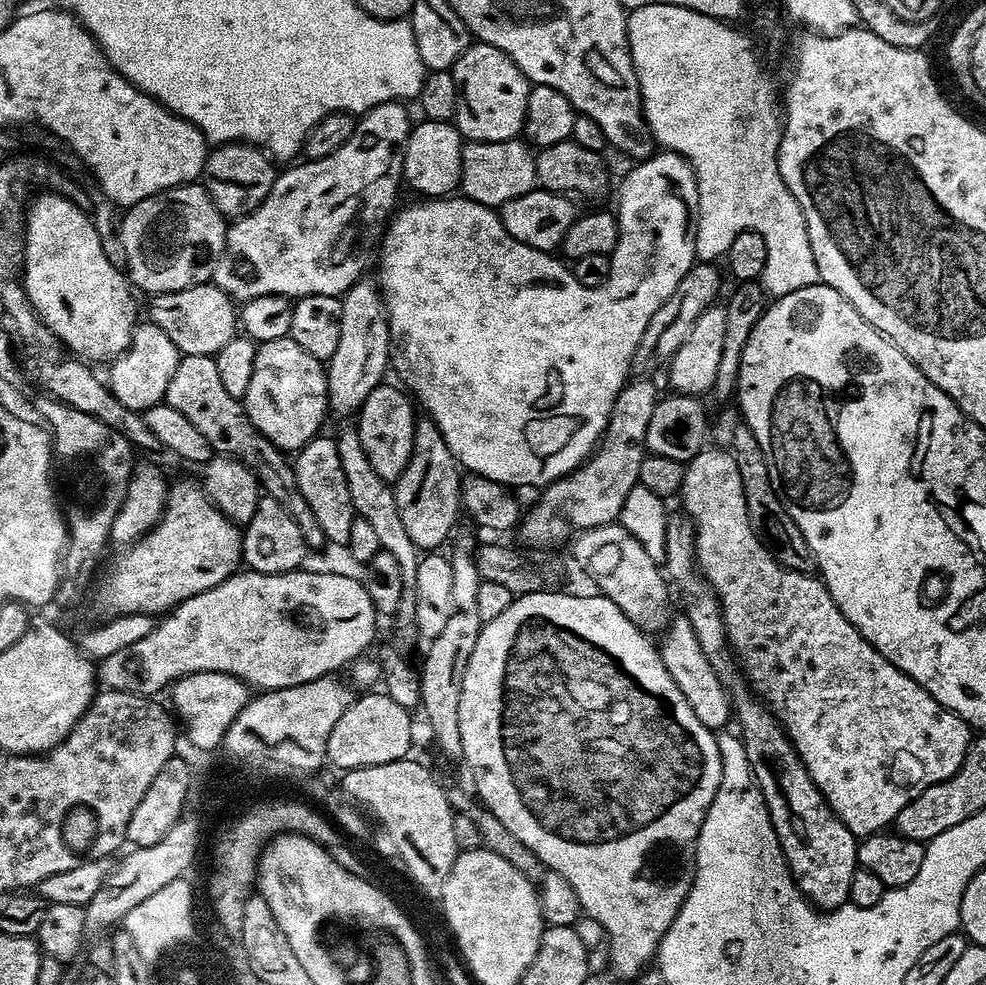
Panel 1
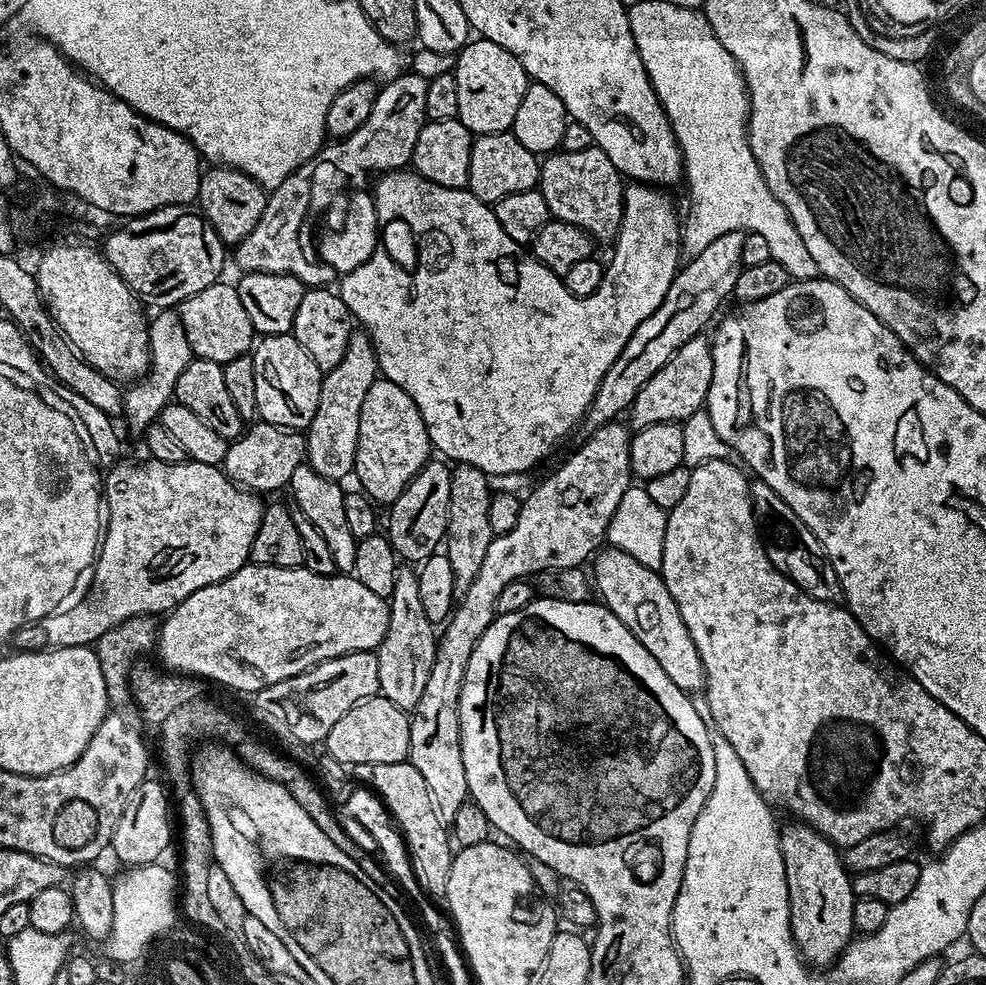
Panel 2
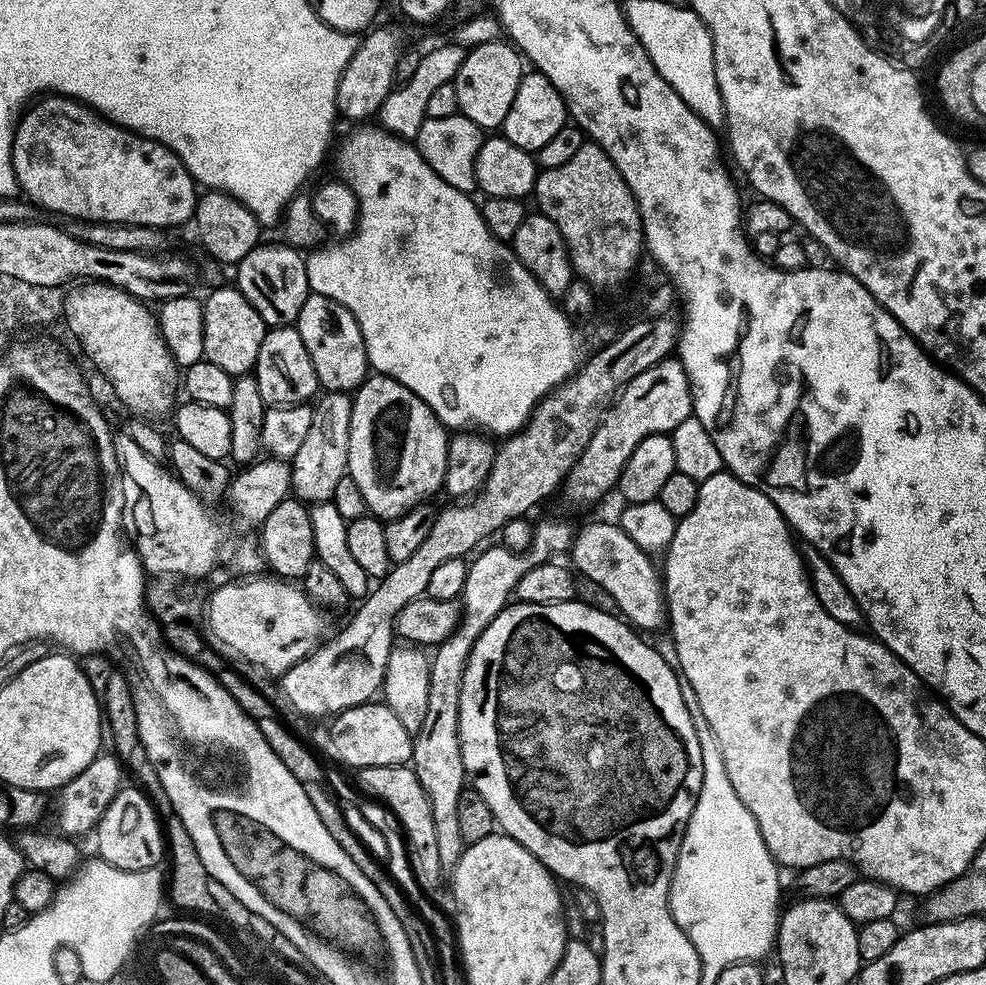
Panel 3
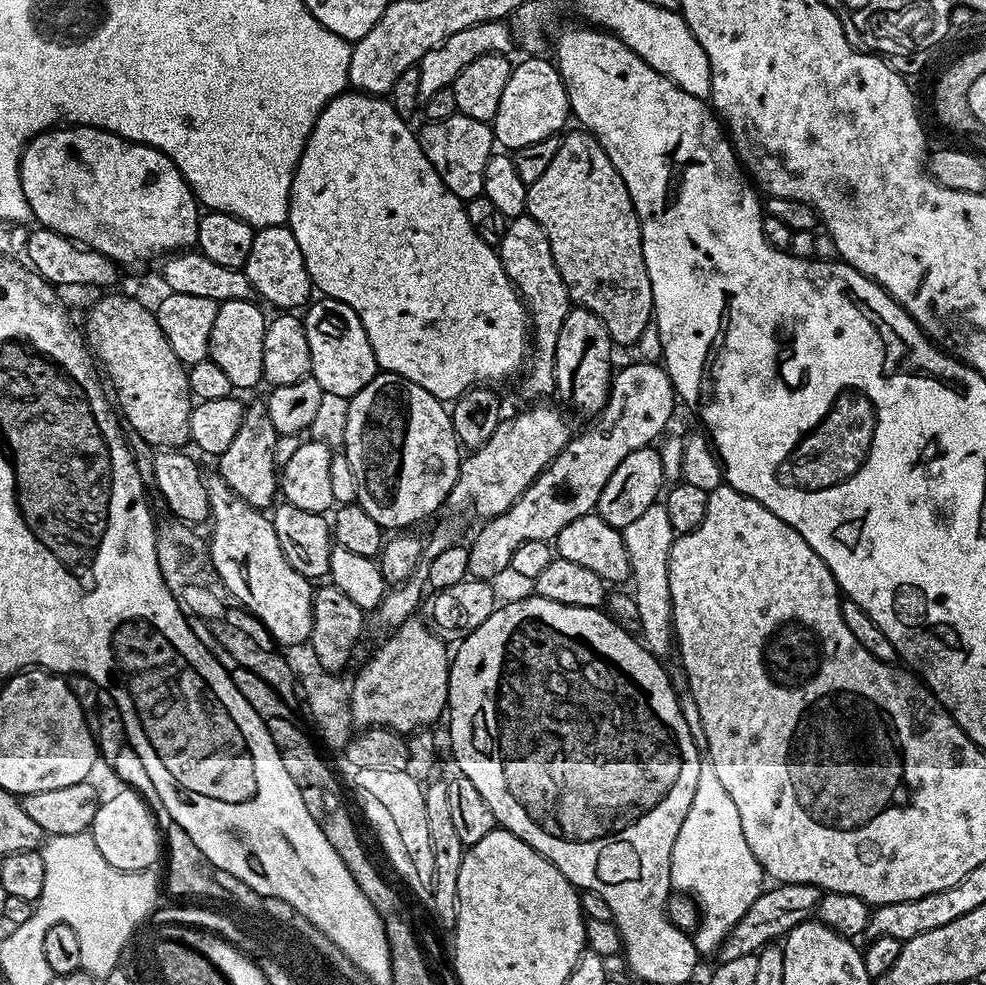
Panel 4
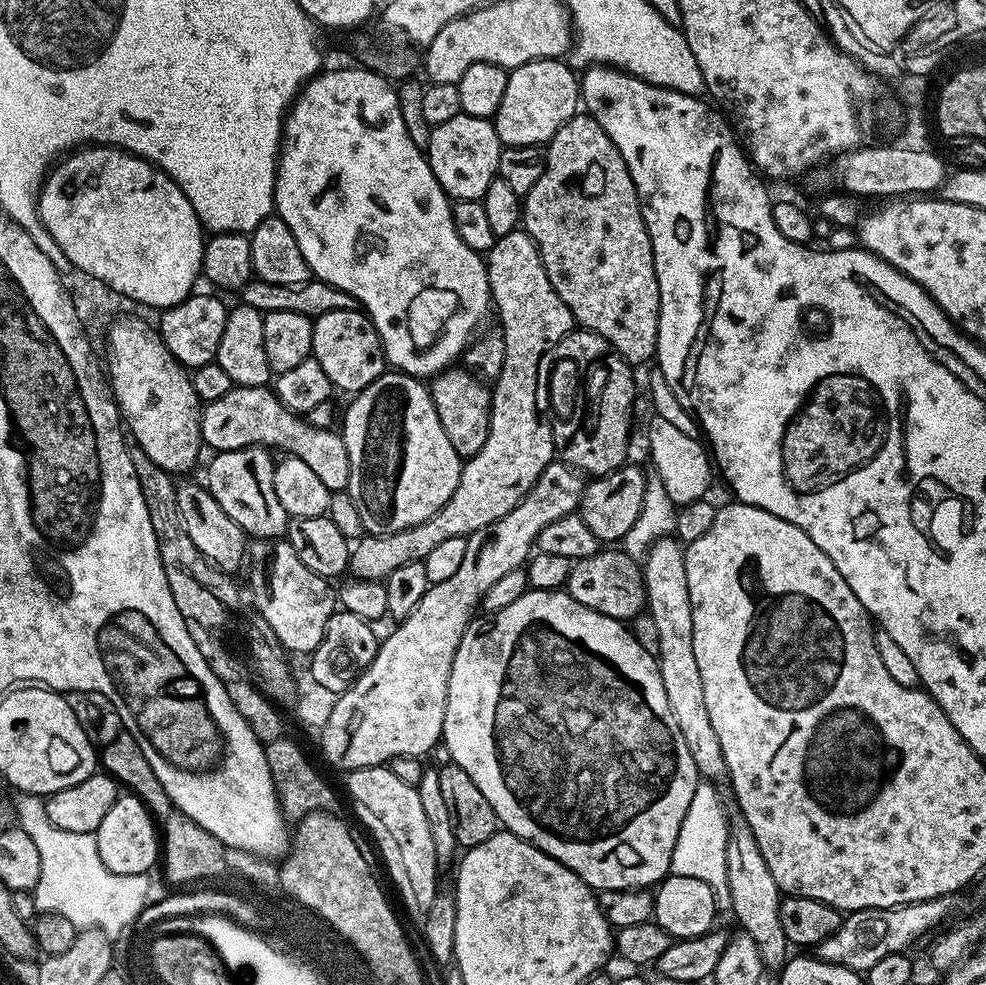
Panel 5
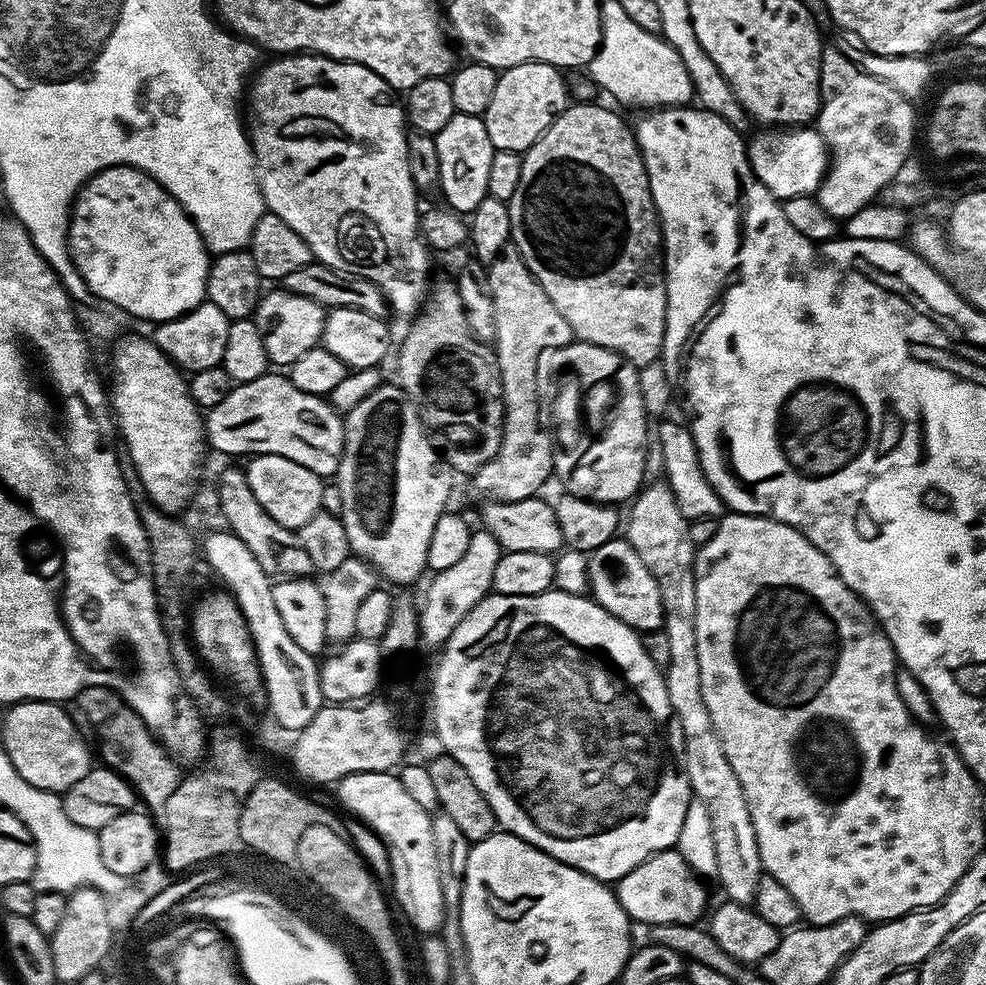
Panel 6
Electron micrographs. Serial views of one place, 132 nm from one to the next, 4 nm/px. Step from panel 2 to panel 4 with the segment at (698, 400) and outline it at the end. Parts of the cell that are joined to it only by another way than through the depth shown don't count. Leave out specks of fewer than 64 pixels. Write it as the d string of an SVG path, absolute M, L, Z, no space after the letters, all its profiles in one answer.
M659 363L628 364L621 372L619 369L613 375L608 401L595 417L596 425L581 436L580 433L573 435L558 458L554 458L548 469L524 491L522 498L518 498L506 514L495 516L481 527L484 529L473 538L468 548L468 576L473 580L495 581L499 572L509 571L514 550L518 550L522 542L555 541L556 535L565 526L570 526L574 518L589 515L622 458L634 454L634 450L649 447L665 435L664 427L671 422L676 404L676 388Z

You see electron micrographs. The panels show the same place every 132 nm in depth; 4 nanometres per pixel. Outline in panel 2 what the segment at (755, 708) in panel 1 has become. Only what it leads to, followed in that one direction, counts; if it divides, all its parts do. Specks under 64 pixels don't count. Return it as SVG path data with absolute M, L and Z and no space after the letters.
M803 822L791 823L780 828L780 849L782 850L784 869L786 870L792 937L800 955L804 957L809 965L815 966L817 969L824 967L827 969L829 966L835 965L853 939L854 902L858 898L852 893L852 876L848 869L844 867L844 861L836 845L829 842L823 834L817 832L808 824Z

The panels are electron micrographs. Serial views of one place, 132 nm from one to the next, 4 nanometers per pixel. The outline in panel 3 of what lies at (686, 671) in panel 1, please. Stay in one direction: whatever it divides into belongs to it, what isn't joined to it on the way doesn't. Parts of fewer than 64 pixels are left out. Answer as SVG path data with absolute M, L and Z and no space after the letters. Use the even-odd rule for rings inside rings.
M596 520L575 533L570 549L571 563L580 576L598 582L616 599L619 615L633 629L641 633L656 632L666 624L666 605L661 573L652 565L653 558L637 546L630 536L623 532L619 523L607 524ZM576 563L576 564L575 564Z

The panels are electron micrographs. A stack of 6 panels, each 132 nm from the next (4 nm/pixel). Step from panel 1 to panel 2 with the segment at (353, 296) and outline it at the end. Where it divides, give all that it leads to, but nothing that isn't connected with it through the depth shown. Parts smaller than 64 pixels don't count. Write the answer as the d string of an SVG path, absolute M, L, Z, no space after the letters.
M363 330L353 331L350 342L346 342L346 354L342 362L329 372L323 373L320 382L318 410L306 429L306 463L322 478L343 481L343 476L351 477L356 466L358 450L358 422L362 414L362 398L366 390L378 379L376 351L372 348L372 339Z

